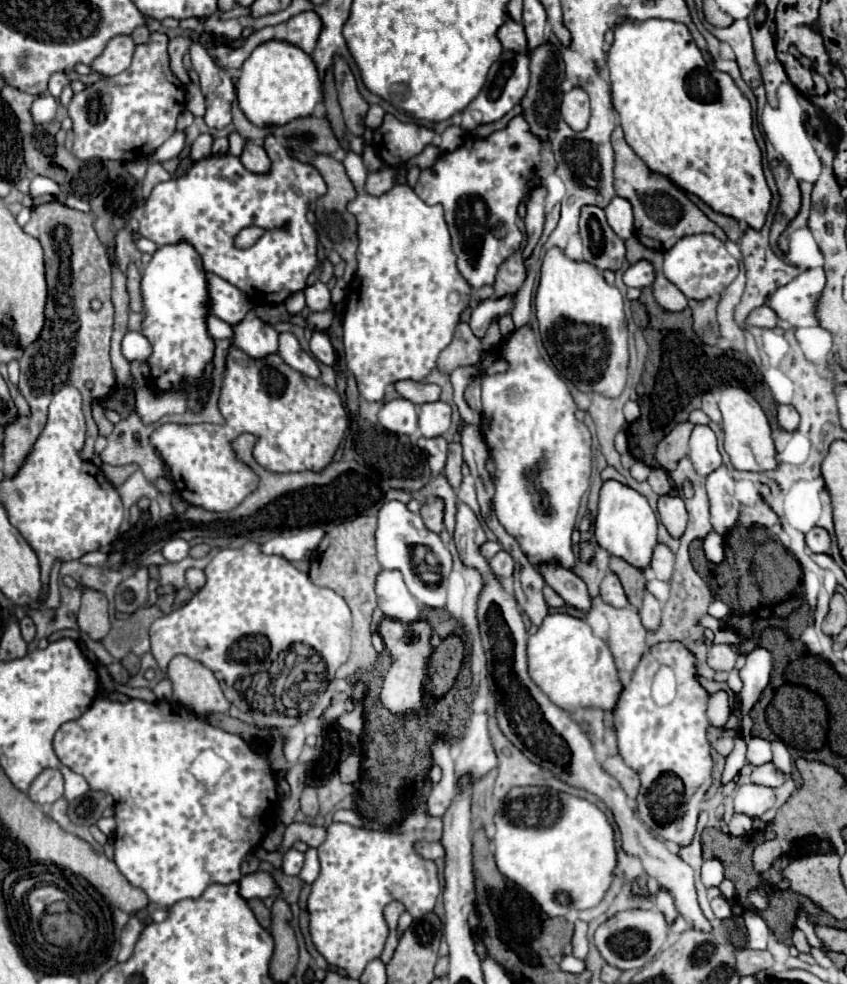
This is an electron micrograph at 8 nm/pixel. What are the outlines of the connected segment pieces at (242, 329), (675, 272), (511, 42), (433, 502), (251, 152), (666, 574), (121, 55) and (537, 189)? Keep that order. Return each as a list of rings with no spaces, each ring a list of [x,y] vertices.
[[[249,315],[239,325],[235,325],[235,347],[245,351],[253,359],[263,359],[271,353],[277,353],[277,339],[279,333],[255,315]]]
[[[691,235],[679,239],[667,253],[663,261],[663,275],[687,297],[687,299],[707,299],[721,295],[727,285],[737,277],[739,263],[733,259],[723,241],[715,235]]]
[[[507,19],[499,31],[497,31],[497,37],[501,41],[501,45],[505,49],[511,49],[511,51],[517,51],[517,53],[527,53],[527,37],[525,37],[525,31],[523,31],[523,25],[521,23],[515,23],[513,19]]]
[[[439,497],[427,499],[427,501],[421,505],[421,511],[419,511],[419,515],[423,517],[423,523],[425,523],[427,529],[431,529],[433,533],[441,533],[441,531],[445,529],[445,525],[443,525],[443,513],[445,513],[445,503],[443,503],[443,499],[439,499]]]
[[[247,141],[245,143],[245,151],[241,155],[241,163],[251,173],[269,173],[269,169],[271,169],[271,161],[269,161],[265,149],[261,145],[257,145],[255,141]]]
[[[657,545],[651,559],[651,571],[657,579],[669,581],[673,573],[673,553],[665,545]]]
[[[115,35],[107,43],[105,51],[89,67],[93,71],[105,75],[105,77],[117,75],[117,73],[125,71],[131,65],[133,51],[135,51],[135,43],[133,43],[133,39],[129,35]]]
[[[535,185],[527,193],[527,215],[525,215],[525,229],[527,229],[527,247],[523,249],[523,259],[529,259],[533,255],[533,249],[537,247],[543,223],[545,223],[545,189],[541,185]]]

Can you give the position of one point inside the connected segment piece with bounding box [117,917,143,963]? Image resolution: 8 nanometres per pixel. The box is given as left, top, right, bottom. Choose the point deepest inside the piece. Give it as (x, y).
(133, 929)

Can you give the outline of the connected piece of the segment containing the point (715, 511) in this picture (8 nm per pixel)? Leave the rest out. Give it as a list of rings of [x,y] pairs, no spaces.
[[[723,465],[711,475],[707,475],[707,495],[711,525],[723,537],[737,523],[741,505],[735,497],[735,481]]]

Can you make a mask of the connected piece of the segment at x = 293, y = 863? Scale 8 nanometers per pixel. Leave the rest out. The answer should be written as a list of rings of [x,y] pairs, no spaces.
[[[289,849],[289,851],[283,855],[283,863],[281,863],[283,873],[285,873],[285,875],[299,875],[299,871],[301,871],[301,867],[303,867],[303,861],[305,861],[305,857],[303,857],[301,851]]]

